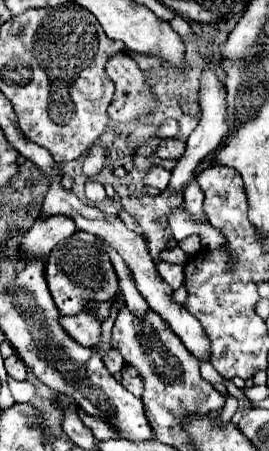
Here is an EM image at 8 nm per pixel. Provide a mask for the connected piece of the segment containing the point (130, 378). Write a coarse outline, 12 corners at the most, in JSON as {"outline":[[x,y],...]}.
{"outline":[[132,366],[122,368],[122,386],[138,398],[142,378]]}

